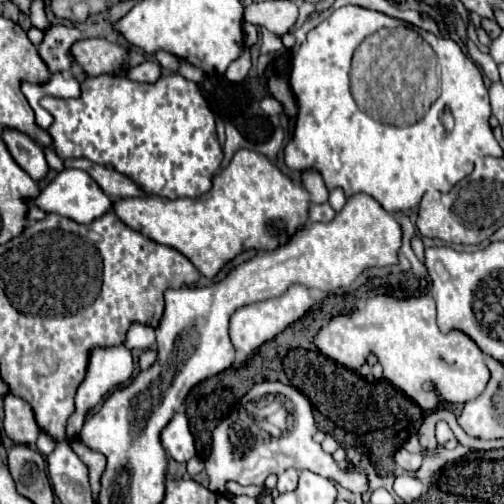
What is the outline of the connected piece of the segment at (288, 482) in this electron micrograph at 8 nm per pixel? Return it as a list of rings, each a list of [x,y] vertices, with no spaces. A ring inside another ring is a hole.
[[[288,469],[278,475],[278,491],[280,493],[292,491],[292,489],[296,489],[296,485],[298,485],[298,471],[296,469]]]

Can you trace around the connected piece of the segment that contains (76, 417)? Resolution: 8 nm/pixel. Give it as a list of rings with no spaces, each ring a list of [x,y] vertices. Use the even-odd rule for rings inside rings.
[[[124,345],[112,349],[94,349],[88,365],[88,373],[76,393],[76,411],[68,421],[68,435],[76,437],[82,429],[84,413],[96,407],[102,397],[132,377],[134,361],[130,349]]]

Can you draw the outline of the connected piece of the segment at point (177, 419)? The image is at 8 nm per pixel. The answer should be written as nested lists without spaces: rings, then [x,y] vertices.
[[[180,411],[176,413],[170,423],[162,429],[160,433],[160,443],[164,445],[166,453],[182,463],[182,461],[188,461],[196,455],[196,447],[194,447],[194,437],[190,433],[190,427],[188,427],[188,419],[186,415]]]

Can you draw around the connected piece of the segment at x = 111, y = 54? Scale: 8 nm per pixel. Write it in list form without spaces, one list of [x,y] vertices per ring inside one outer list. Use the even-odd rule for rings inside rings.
[[[82,39],[72,47],[72,57],[90,77],[116,73],[128,59],[128,49],[108,39]]]

